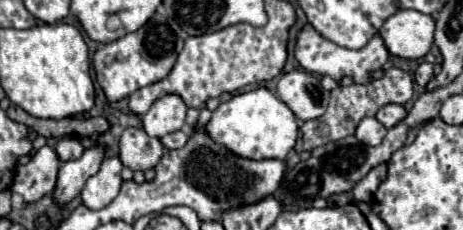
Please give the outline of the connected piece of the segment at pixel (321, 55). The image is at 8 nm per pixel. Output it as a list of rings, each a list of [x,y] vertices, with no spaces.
[[[307,25],[305,31],[299,33],[299,39],[297,39],[297,45],[295,45],[295,57],[301,63],[301,67],[309,73],[331,75],[335,81],[341,81],[341,77],[351,75],[355,79],[355,83],[369,83],[371,73],[381,69],[381,65],[389,59],[389,51],[385,49],[385,43],[379,35],[375,35],[363,49],[351,51],[351,49],[345,49],[345,47],[339,47],[339,45],[327,41],[311,25]]]

